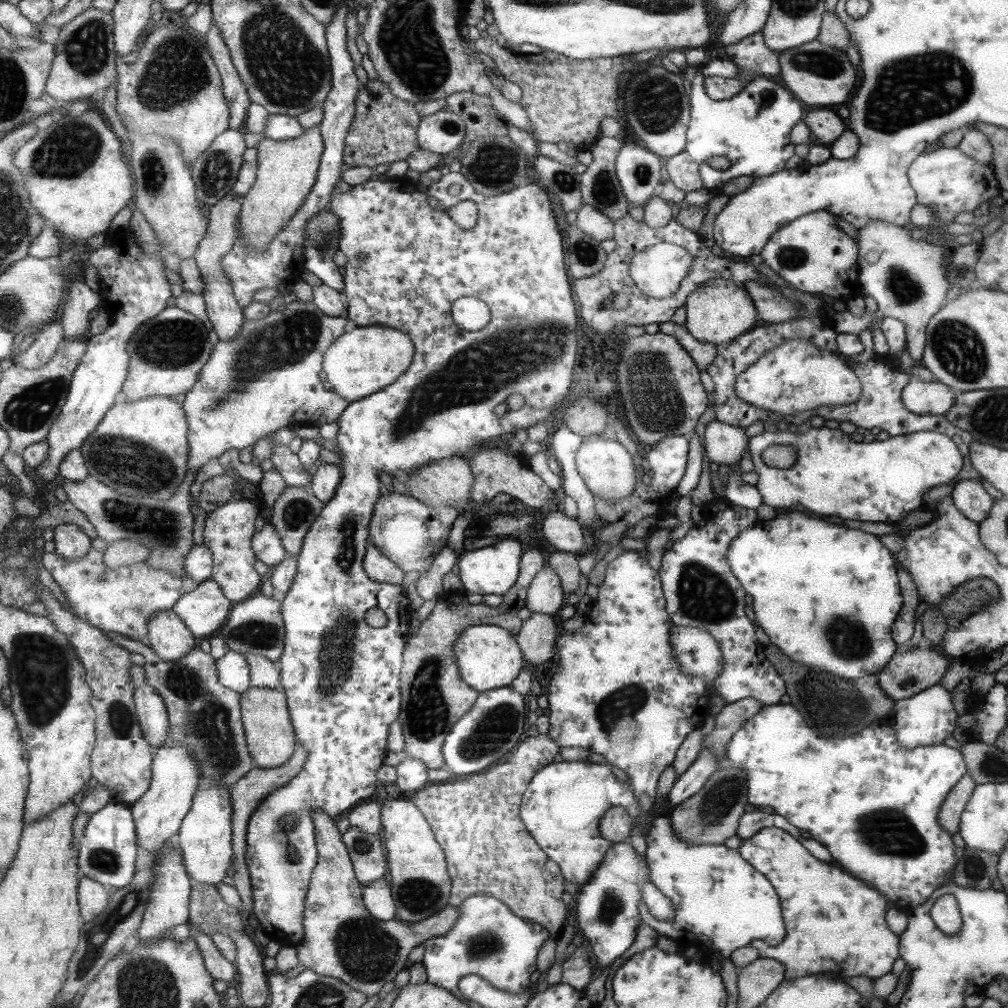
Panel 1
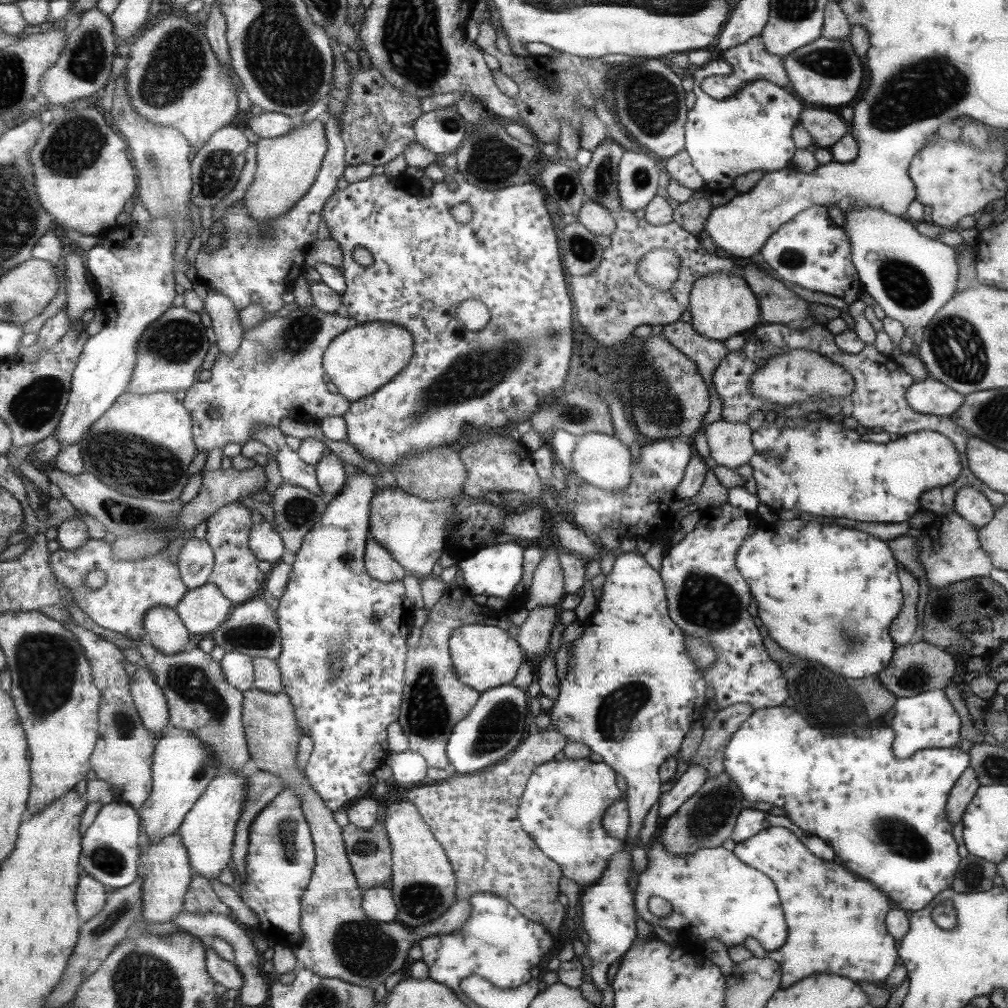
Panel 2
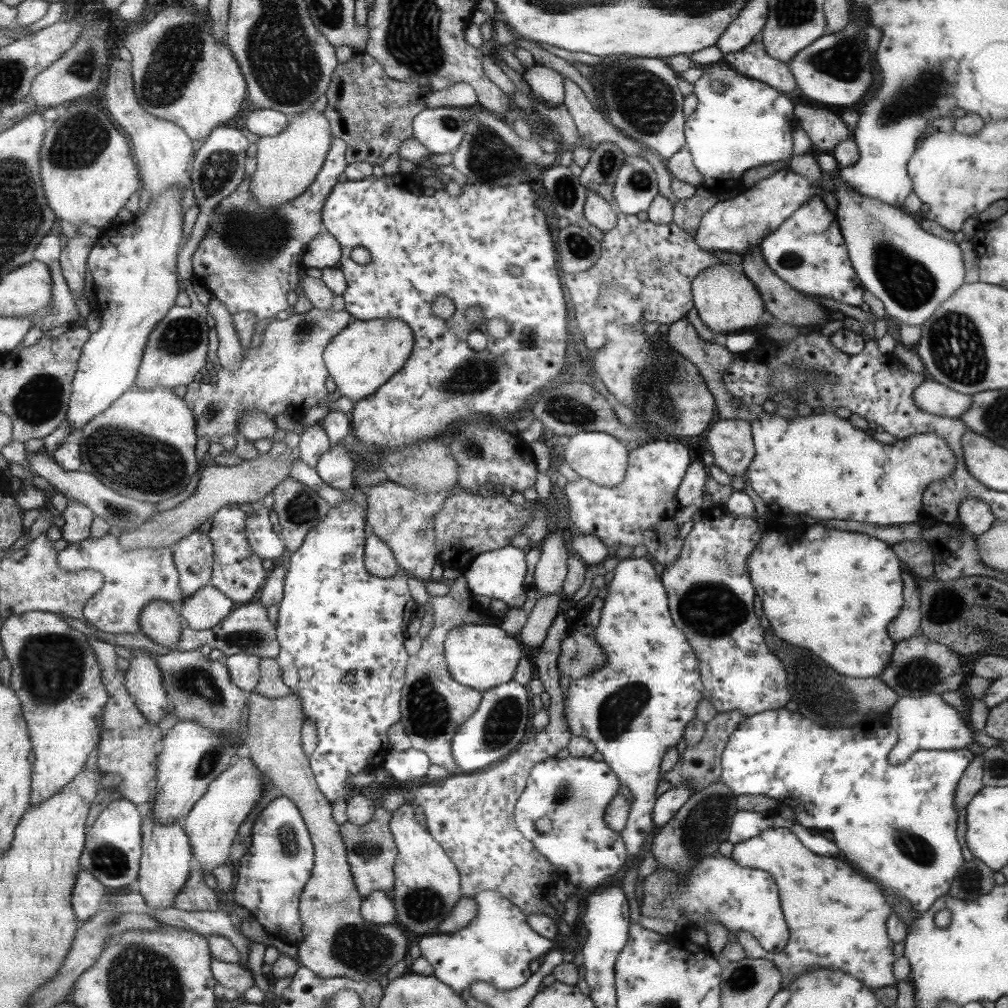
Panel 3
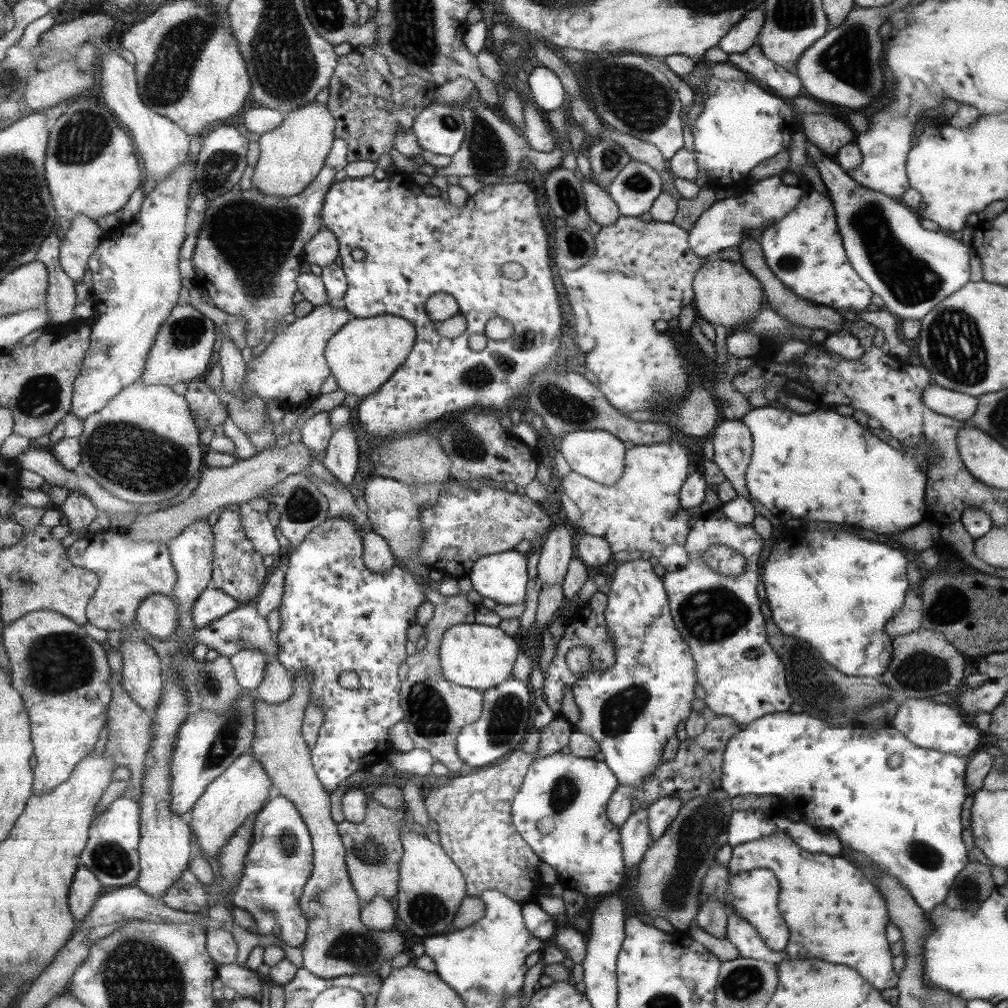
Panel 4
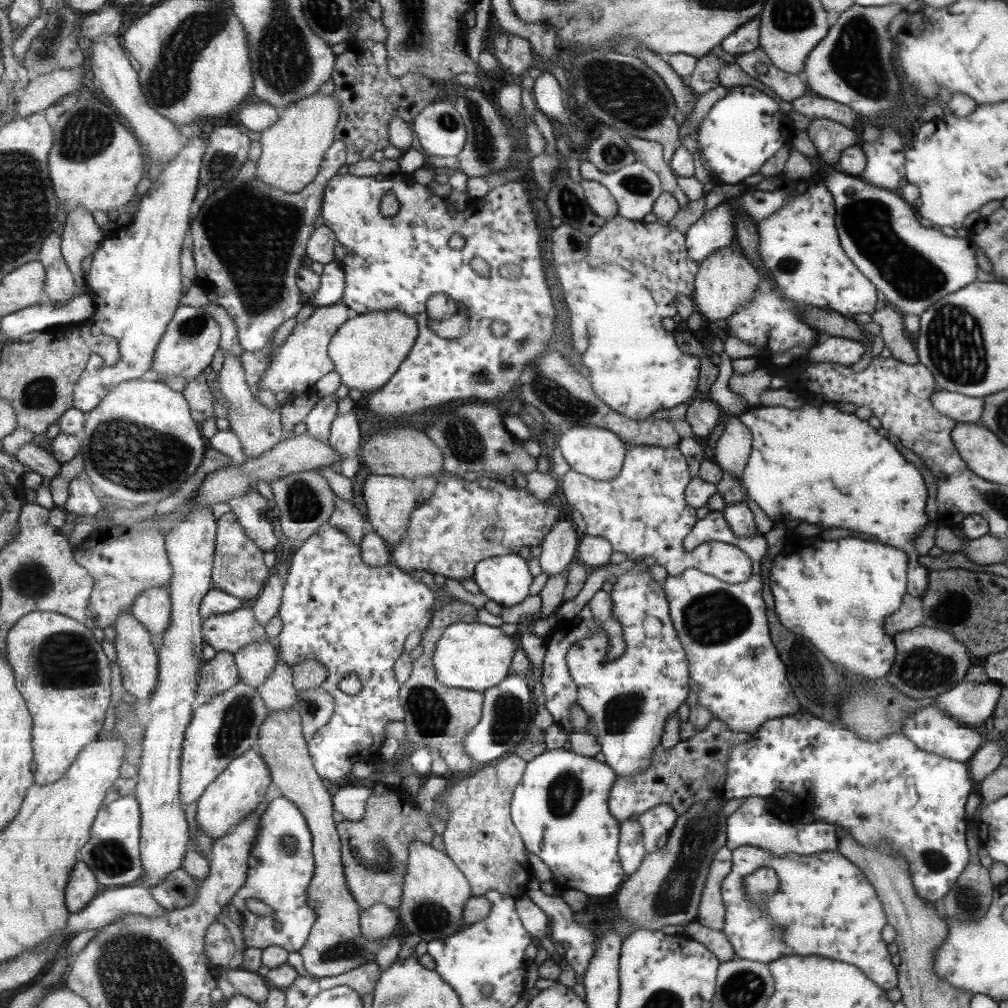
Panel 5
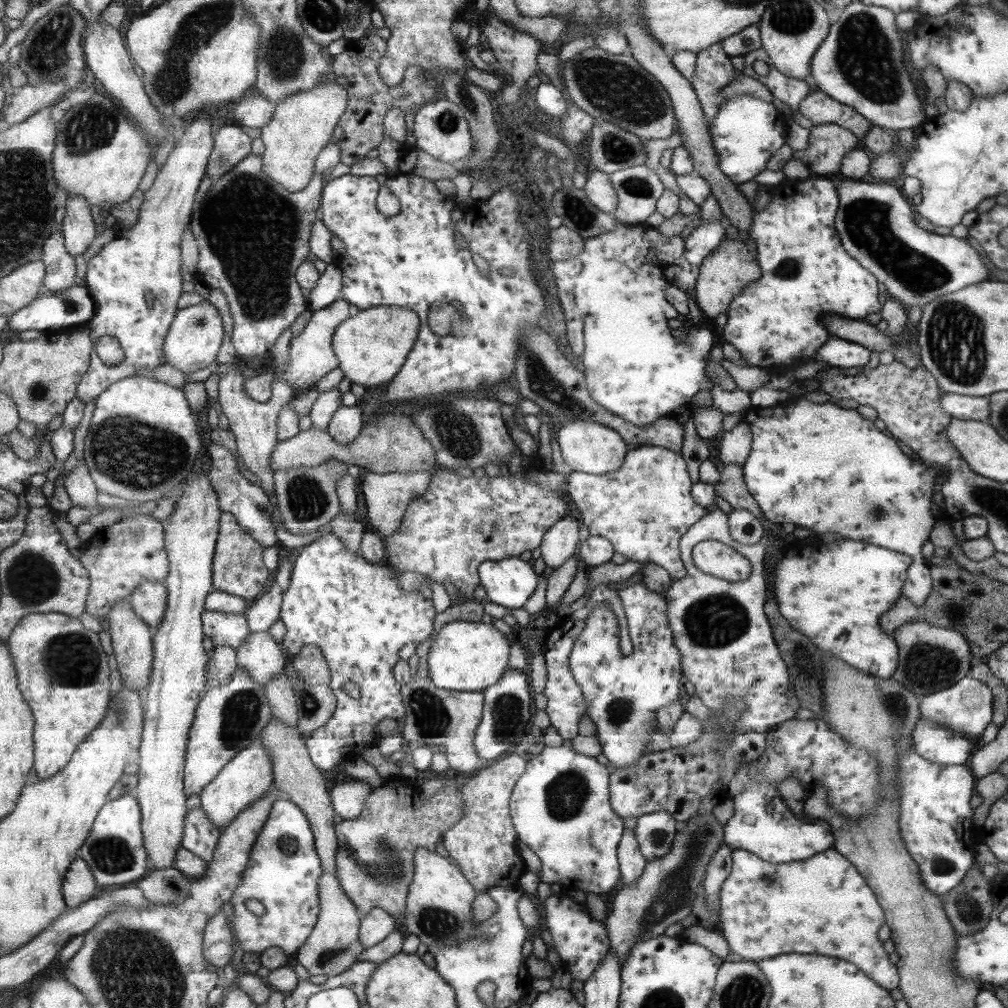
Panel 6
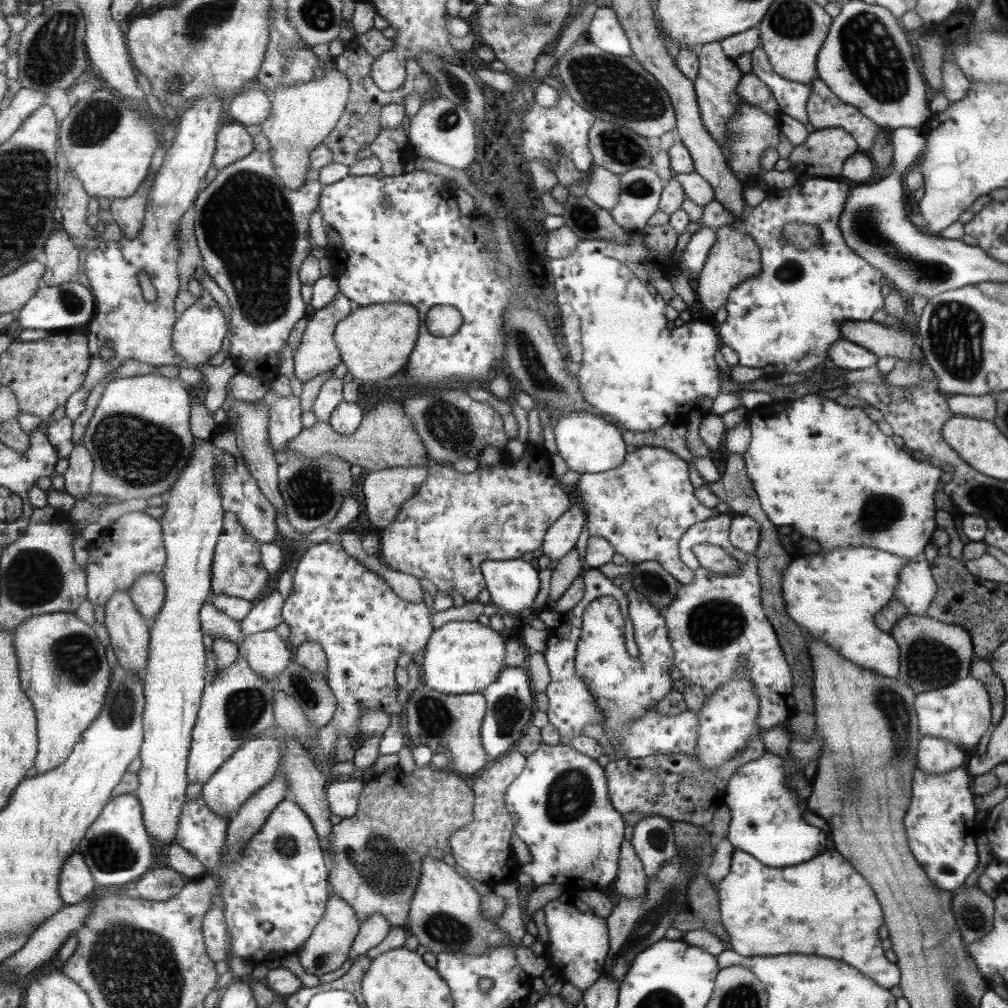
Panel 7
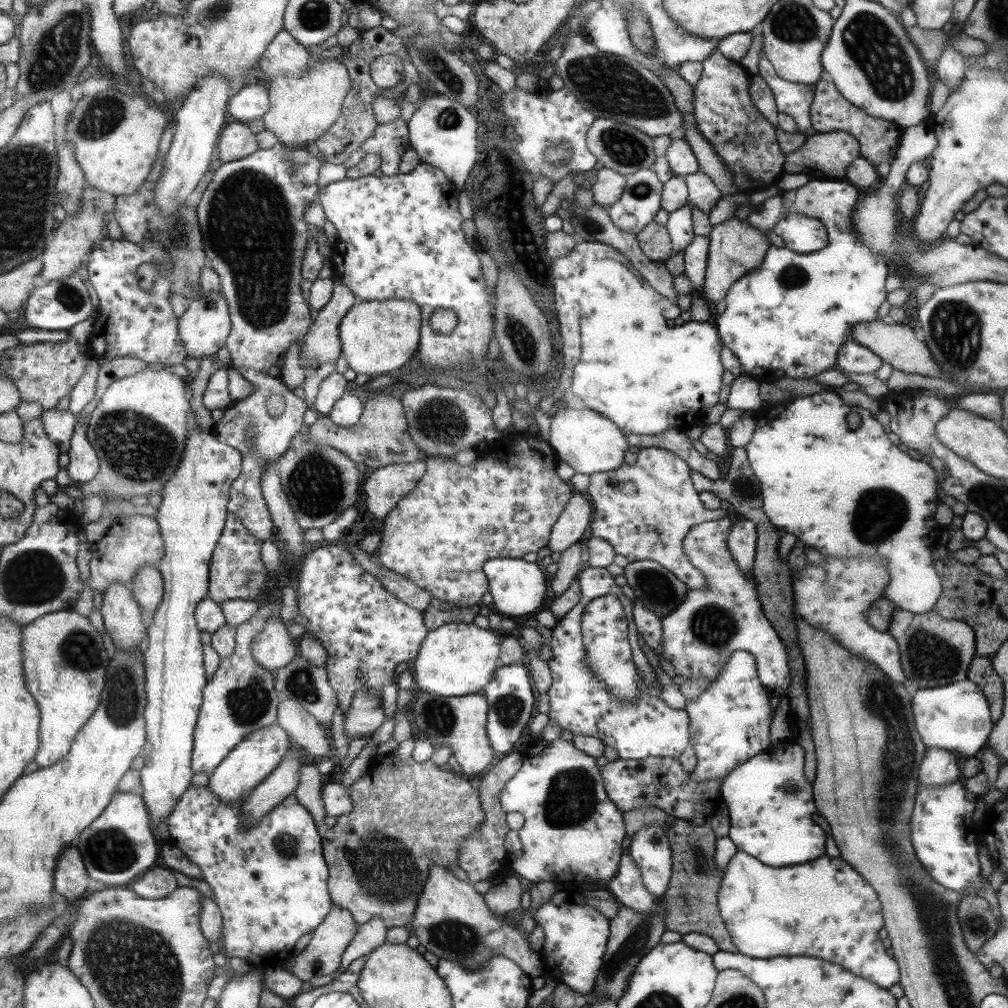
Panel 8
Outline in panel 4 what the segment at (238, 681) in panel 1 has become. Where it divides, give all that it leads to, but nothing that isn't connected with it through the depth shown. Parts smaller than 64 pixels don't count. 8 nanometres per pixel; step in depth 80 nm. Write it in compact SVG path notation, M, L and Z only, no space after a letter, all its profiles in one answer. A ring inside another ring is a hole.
M241 650L231 657L239 684L250 692L260 687L269 666L270 655L262 650Z

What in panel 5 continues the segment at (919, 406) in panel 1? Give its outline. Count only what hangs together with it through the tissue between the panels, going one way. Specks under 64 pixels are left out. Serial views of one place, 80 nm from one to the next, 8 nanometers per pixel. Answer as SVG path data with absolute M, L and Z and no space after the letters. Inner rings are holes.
M938 388L931 394L931 403L937 411L956 422L977 423L982 410L982 397L968 397Z

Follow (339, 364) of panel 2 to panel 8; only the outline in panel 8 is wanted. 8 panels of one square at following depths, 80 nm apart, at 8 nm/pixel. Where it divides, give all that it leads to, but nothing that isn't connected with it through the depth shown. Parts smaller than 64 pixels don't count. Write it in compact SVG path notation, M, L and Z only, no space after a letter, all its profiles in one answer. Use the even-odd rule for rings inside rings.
M413 300L363 301L349 311L341 324L342 353L356 374L367 374L369 378L391 374L403 368L418 351L422 324L422 308Z

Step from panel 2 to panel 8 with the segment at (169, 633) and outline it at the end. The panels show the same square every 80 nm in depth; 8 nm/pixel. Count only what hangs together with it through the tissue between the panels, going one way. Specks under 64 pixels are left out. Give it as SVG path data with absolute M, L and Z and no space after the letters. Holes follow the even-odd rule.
M147 565L136 574L130 588L139 603L147 612L157 612L165 597L164 575L158 566Z

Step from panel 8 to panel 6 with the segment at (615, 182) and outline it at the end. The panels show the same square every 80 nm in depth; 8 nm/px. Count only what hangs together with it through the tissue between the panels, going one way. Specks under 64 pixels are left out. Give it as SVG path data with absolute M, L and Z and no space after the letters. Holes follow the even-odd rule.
M591 168L585 177L587 181L582 190L586 195L586 199L597 210L612 216L618 202L613 186L609 184L609 176L604 172Z

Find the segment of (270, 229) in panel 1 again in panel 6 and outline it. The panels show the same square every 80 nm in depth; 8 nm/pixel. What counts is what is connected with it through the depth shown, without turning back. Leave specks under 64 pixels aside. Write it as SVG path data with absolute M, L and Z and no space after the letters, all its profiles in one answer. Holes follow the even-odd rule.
M324 81L323 84L311 91L301 91L293 96L277 102L275 117L269 125L260 130L260 137L264 140L266 151L262 155L265 174L281 184L288 192L301 192L309 187L316 175L316 160L325 148L332 143L332 138L341 118L348 110L347 91L337 83Z

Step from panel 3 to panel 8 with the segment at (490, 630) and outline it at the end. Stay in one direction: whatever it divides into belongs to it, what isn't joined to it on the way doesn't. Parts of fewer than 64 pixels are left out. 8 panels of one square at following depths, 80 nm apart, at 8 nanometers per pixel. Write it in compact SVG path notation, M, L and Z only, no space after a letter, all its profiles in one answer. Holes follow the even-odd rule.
M449 623L431 630L415 660L417 691L429 691L441 697L464 697L483 692L501 668L502 643L495 630L480 628L474 623Z

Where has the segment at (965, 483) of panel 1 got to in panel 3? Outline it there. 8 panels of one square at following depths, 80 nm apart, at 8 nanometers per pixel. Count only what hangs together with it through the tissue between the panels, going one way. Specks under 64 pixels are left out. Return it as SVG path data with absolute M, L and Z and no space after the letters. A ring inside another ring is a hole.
M965 497L958 512L959 523L974 537L985 533L995 522L989 503L975 497Z

